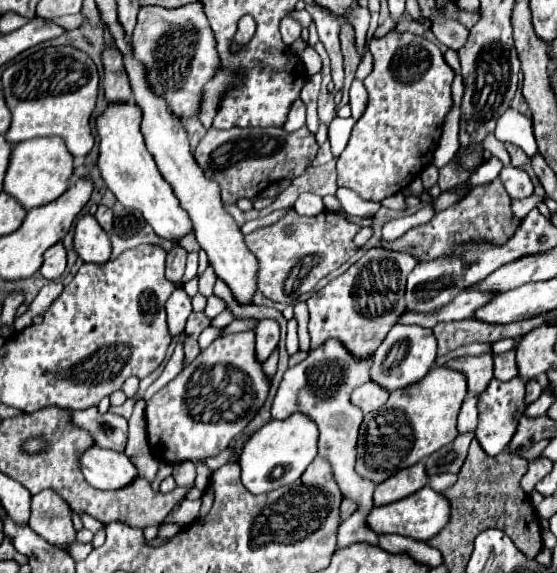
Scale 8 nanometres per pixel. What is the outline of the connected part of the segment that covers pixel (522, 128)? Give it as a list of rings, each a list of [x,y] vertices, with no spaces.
[[[508,109],[498,119],[494,135],[496,135],[496,139],[500,139],[504,143],[514,143],[514,145],[522,147],[528,153],[528,157],[538,153],[534,133],[532,133],[532,121],[516,109]]]

